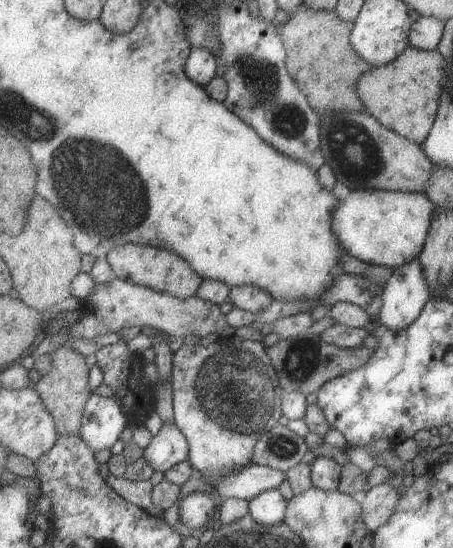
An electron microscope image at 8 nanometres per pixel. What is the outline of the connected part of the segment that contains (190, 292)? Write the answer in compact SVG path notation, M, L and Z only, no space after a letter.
M132 242L113 247L105 260L112 269L112 273L118 279L129 280L130 283L149 287L154 291L184 299L196 295L202 279L194 273L194 270L179 255L173 251L160 247L138 245Z

